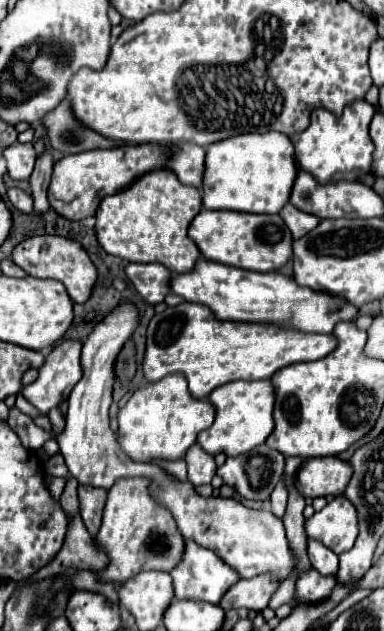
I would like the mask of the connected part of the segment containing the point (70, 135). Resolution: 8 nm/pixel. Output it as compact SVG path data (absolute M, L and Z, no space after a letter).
M63 100L55 110L51 110L43 118L43 126L47 130L49 144L61 154L79 154L93 148L119 146L119 142L109 142L107 138L101 138L97 132L81 126L73 118L73 112L69 110L67 100Z

